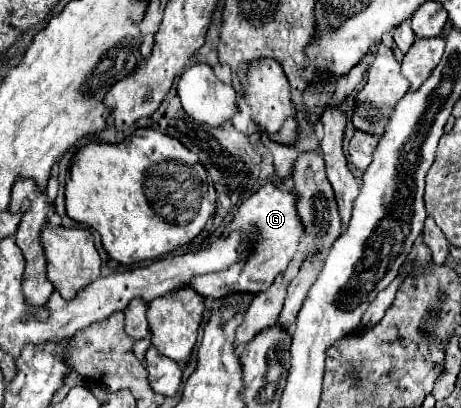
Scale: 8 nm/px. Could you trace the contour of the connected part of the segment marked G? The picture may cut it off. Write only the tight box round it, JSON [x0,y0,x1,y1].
[188,181,304,297]

